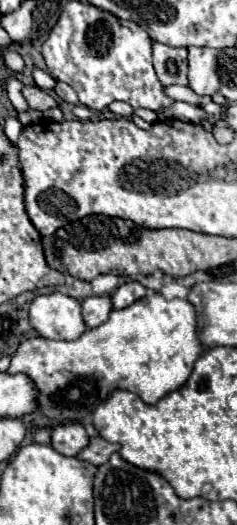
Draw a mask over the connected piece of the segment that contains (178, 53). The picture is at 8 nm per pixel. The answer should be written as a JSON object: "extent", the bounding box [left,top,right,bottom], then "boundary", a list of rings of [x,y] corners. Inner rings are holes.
{"extent":[152,42,188,86],"boundary":[[[152,42],[154,50],[154,70],[158,74],[158,80],[168,84],[180,84],[184,86],[186,74],[188,74],[188,62],[186,62],[186,48],[172,48],[160,42]]]}

